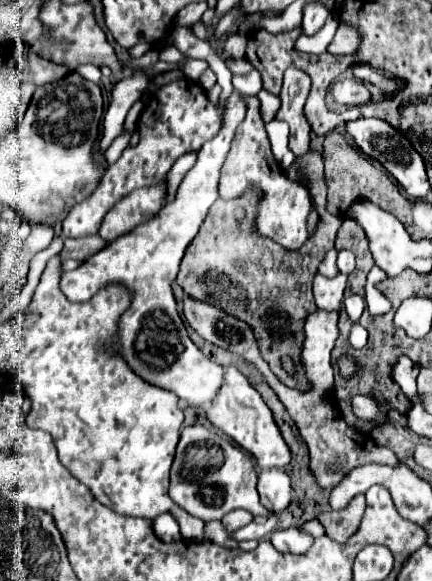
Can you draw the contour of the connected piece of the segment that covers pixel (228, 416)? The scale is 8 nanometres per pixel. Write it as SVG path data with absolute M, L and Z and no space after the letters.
M227 367L225 369L225 381L219 389L219 397L215 399L213 407L207 411L207 419L221 429L225 435L229 435L235 443L239 443L245 451L249 451L261 469L271 469L271 467L281 467L285 469L287 463L291 461L291 453L287 443L283 441L279 427L273 421L273 415L261 395L249 385L247 377L243 377L237 367Z

